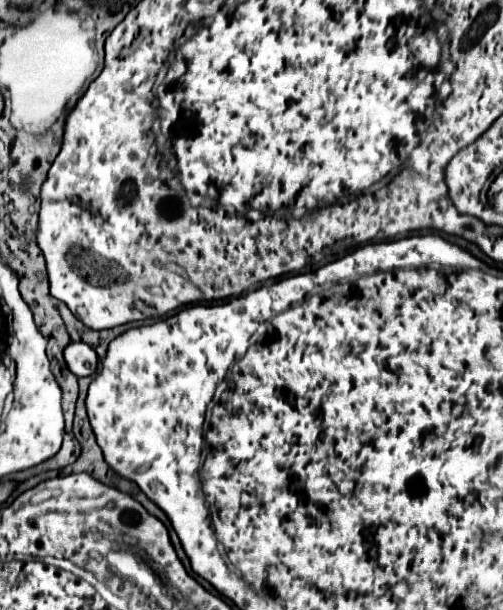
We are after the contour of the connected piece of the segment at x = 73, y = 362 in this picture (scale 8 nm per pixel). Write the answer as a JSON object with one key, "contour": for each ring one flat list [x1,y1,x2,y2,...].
{"contour":[[71,342,65,348,67,368,77,376,91,376,97,370,97,354,83,342]]}

